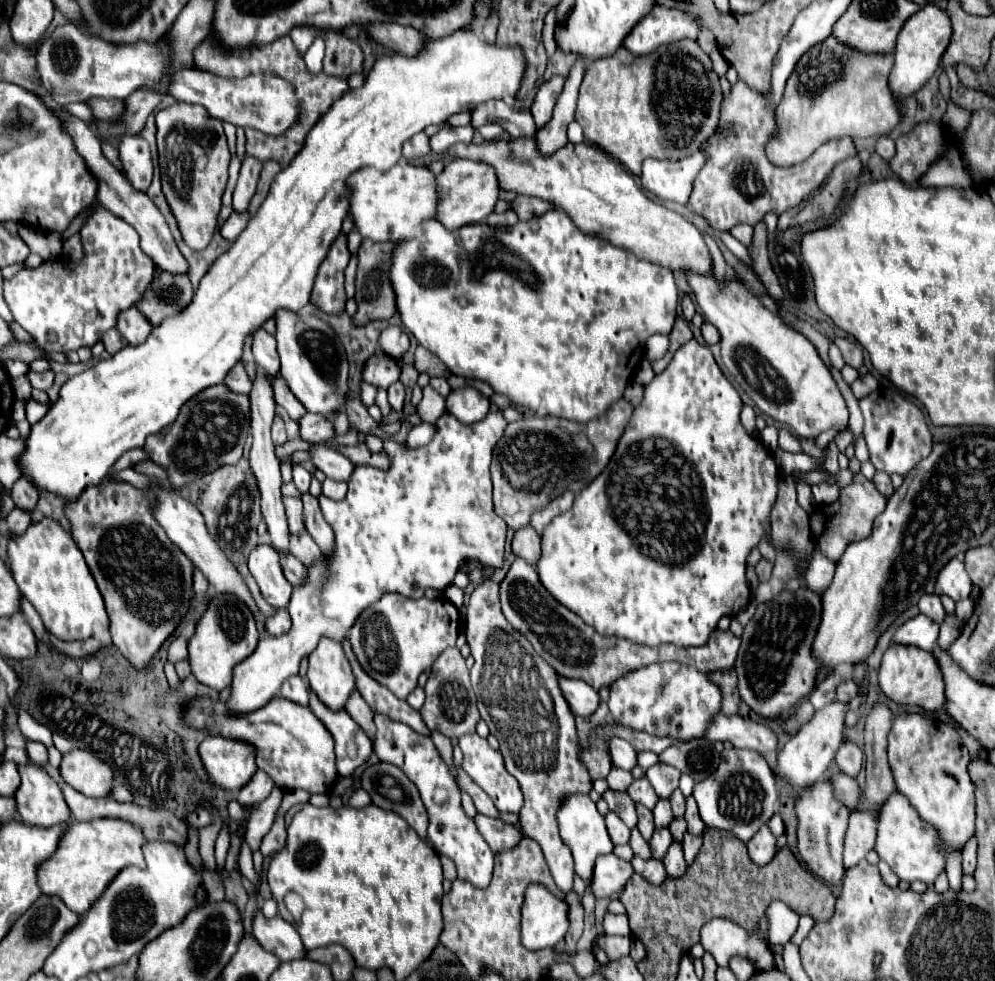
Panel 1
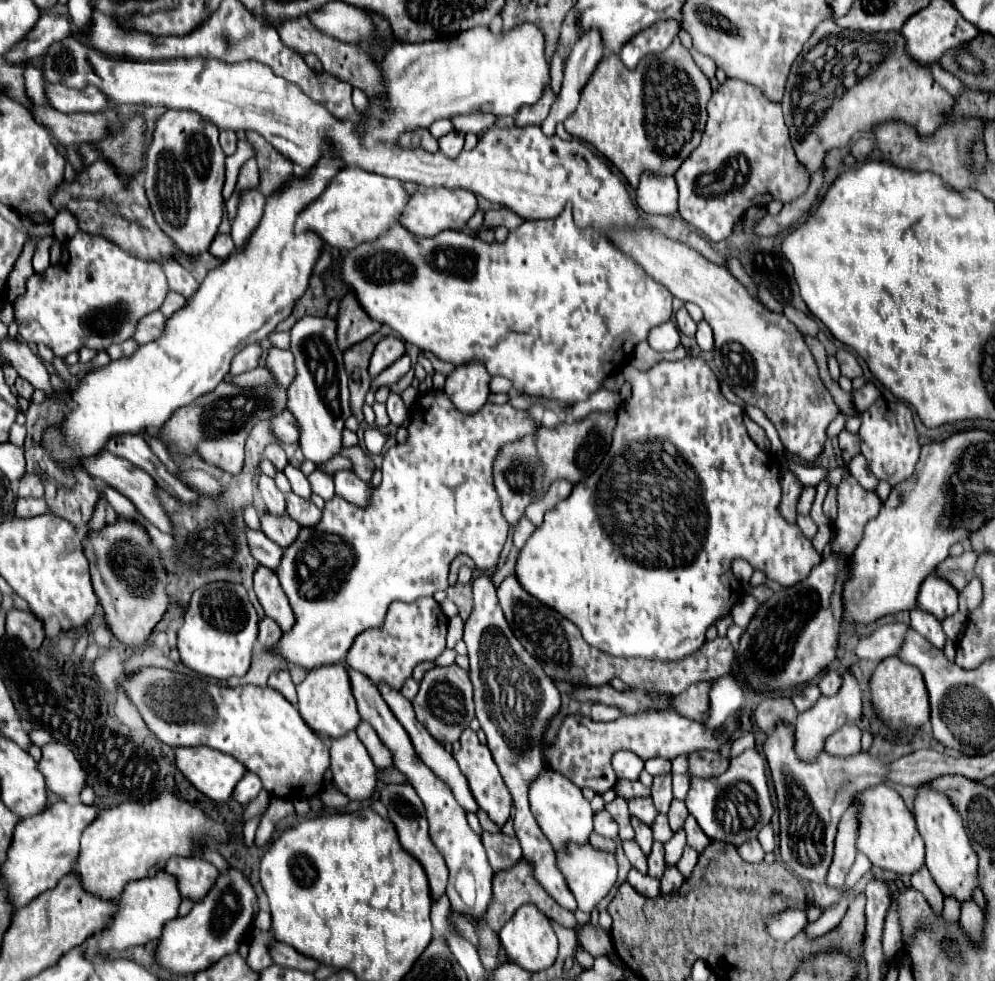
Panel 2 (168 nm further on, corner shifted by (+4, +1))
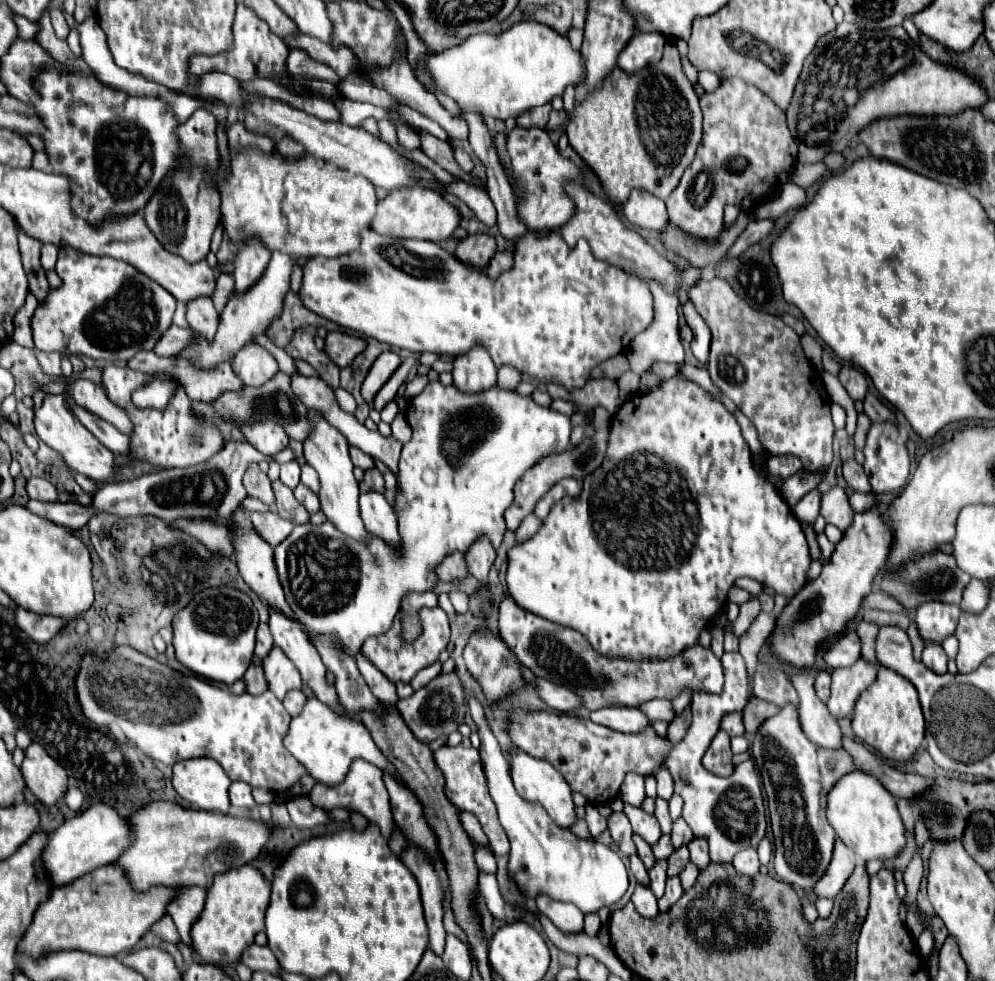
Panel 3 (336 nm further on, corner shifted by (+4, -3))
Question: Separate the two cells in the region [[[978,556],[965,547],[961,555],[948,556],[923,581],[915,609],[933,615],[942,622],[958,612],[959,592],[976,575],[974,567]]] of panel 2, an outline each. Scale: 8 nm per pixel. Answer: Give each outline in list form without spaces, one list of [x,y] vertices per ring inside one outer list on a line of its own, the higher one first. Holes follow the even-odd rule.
[[[965,547],[961,555],[948,556],[943,562],[939,563],[939,566],[935,567],[931,575],[944,579],[957,592],[960,592],[970,583],[972,577],[976,575],[974,567],[977,558],[978,556],[973,550]]]
[[[927,576],[918,592],[915,609],[933,615],[942,622],[958,612],[958,596],[950,583],[936,576]]]

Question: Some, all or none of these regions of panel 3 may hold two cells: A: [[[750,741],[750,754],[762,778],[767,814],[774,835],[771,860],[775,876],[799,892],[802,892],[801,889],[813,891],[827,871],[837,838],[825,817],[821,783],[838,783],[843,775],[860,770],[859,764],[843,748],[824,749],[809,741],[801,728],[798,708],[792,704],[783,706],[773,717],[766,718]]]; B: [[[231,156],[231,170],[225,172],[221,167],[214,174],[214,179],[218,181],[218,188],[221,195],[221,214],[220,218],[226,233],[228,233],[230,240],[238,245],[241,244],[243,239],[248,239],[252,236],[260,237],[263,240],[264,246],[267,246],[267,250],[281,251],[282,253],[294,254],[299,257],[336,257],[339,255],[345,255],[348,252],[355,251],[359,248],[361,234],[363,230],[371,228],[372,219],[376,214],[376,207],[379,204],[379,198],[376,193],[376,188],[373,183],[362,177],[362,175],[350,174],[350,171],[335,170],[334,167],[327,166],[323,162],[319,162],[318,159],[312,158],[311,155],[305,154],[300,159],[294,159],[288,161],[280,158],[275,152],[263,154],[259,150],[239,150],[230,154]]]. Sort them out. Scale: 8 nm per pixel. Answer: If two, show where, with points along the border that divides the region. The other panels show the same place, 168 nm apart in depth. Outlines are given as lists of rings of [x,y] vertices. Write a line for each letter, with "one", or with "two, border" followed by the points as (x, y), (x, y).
A: one
B: one

